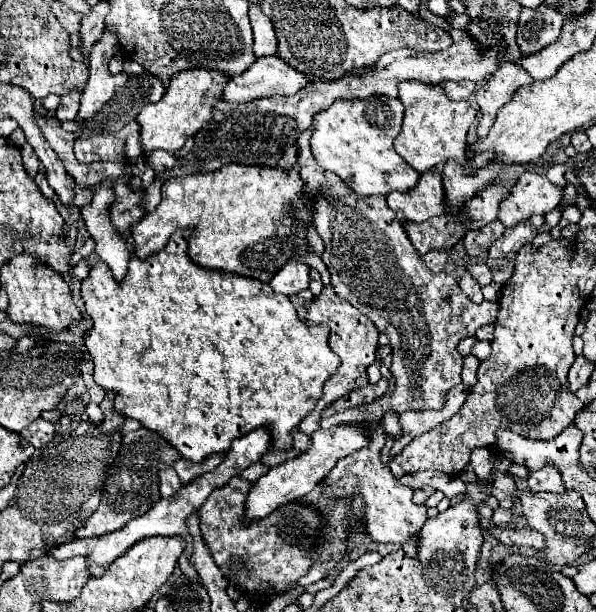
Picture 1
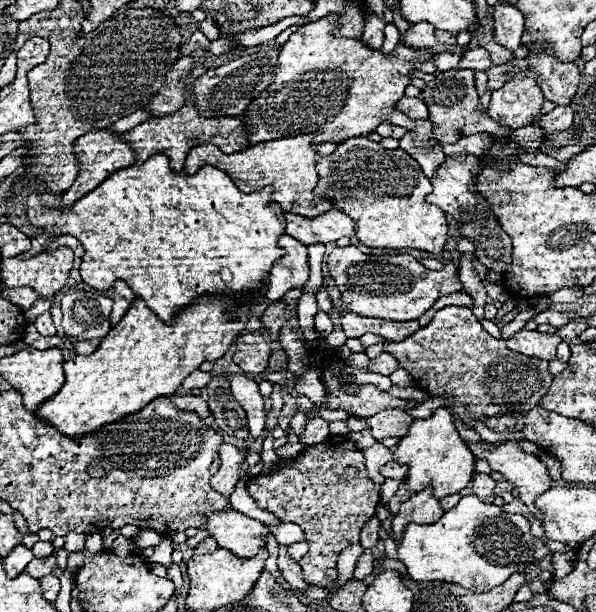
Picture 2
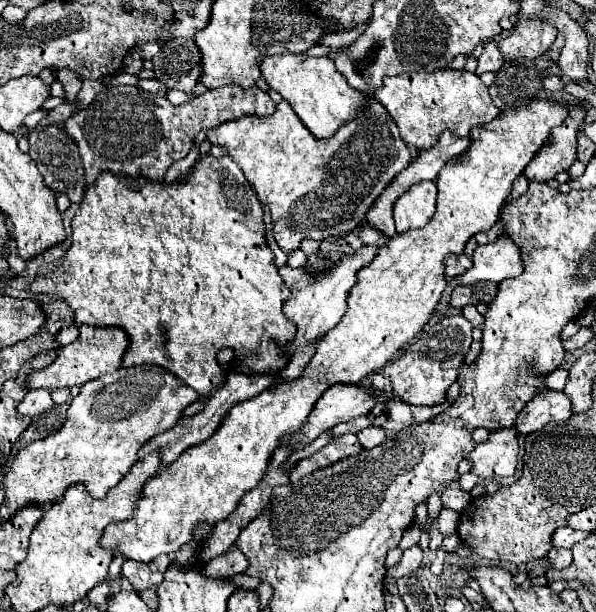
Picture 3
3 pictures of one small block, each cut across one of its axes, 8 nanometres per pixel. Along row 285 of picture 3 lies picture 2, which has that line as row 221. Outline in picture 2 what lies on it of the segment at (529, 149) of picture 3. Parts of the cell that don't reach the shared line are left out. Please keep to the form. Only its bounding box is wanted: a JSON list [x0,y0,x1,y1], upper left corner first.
[314,136,448,254]

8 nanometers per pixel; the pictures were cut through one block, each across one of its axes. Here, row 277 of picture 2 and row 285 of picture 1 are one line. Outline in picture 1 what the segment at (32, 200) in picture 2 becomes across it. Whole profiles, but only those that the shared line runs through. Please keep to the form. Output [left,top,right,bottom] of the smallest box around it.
[80,228,340,462]

